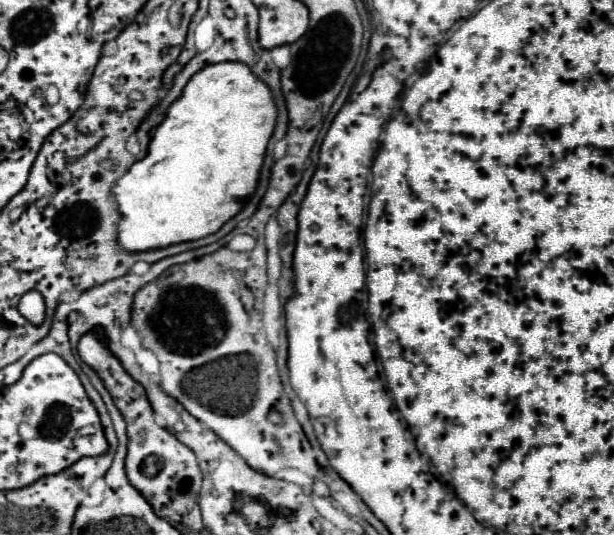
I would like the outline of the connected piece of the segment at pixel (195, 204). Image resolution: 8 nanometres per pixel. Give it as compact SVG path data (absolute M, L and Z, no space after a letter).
M213 63L193 75L181 97L167 111L165 121L151 131L149 153L137 161L113 187L121 221L117 241L125 251L149 251L217 233L235 217L255 193L267 143L275 131L279 111L273 93L245 63Z

